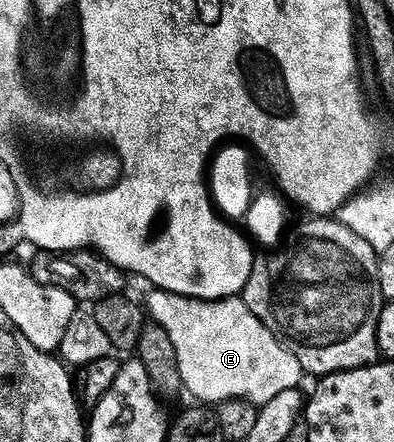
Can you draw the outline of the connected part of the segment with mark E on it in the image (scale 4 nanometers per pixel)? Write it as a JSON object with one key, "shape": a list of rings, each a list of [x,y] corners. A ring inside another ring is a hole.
{"shape":[[[157,288],[149,292],[151,294],[144,301],[145,309],[153,325],[168,332],[172,348],[176,348],[185,393],[199,398],[199,403],[221,404],[238,398],[261,408],[280,392],[303,385],[304,371],[300,360],[282,347],[280,340],[276,340],[256,316],[252,316],[241,297],[205,302]]]}

